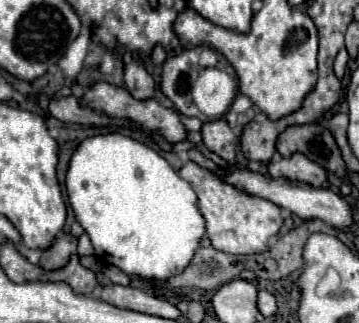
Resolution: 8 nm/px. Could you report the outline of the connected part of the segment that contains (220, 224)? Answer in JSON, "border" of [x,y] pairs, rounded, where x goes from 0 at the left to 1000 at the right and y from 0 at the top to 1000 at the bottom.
{"border":[[[543,502],[515,508],[499,526],[499,545],[532,570],[554,613],[554,650],[571,669],[577,687],[577,737],[588,743],[593,768],[632,780],[632,786],[727,786],[744,780],[755,762],[755,743],[777,724],[777,706],[788,693],[783,644],[760,625],[744,625],[716,607],[694,607],[638,570],[627,570],[616,551],[604,551],[593,533],[549,514]]]}

